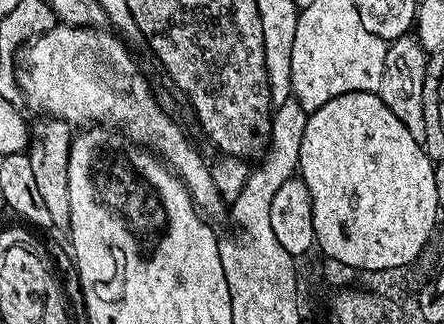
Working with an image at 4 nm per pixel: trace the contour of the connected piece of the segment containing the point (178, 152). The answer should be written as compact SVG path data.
M57 23L53 29L34 37L16 55L17 85L21 88L24 104L38 109L38 114L68 121L73 127L85 127L90 123L108 123L113 127L123 127L128 140L138 146L148 147L181 178L189 189L189 194L193 196L193 204L202 214L219 212L223 208L223 202L220 191L215 187L210 162L201 158L200 153L185 138L184 131L161 110L148 79L141 74L140 67L133 62L125 48L126 42L108 28Z

